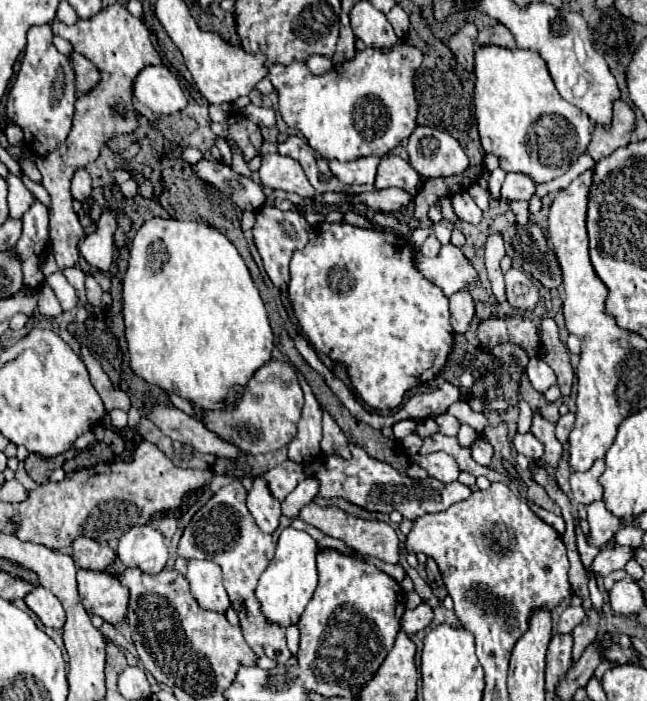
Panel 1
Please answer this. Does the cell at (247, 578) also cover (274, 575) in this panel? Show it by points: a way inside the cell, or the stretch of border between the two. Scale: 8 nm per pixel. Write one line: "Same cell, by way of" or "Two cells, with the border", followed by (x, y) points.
Two cells, with the border (276, 543), (273, 560), (271, 560), (265, 572), (261, 574), (255, 590), (258, 603), (261, 605), (262, 615), (266, 616)

